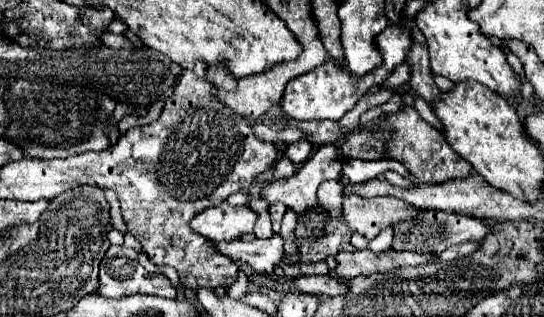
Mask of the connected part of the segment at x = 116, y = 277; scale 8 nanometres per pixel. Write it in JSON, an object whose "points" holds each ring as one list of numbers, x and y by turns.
{"points":[[108,247,100,263,98,293,112,299,122,299,136,293,176,297,176,287,162,273,148,273,136,259,136,251,128,247]]}

